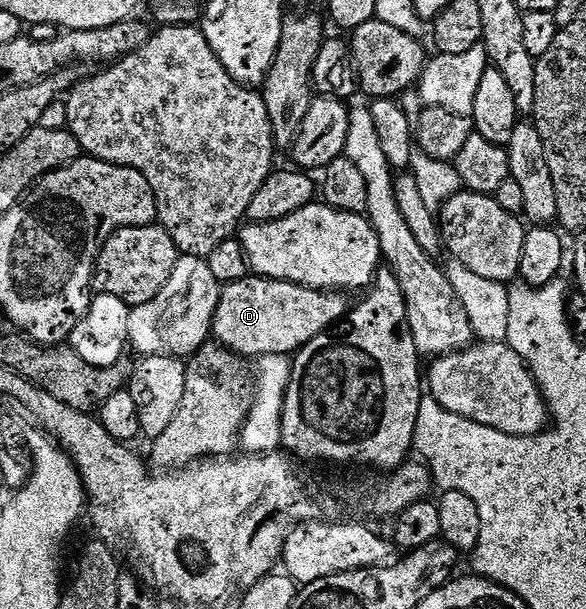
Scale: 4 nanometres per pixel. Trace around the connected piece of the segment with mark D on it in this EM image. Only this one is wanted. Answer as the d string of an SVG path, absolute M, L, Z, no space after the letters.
M250 277L243 281L224 284L221 300L215 309L212 338L222 347L229 348L242 357L260 357L262 355L288 355L306 347L315 337L319 337L331 327L336 327L351 310L350 296L339 291L320 291L304 287L298 283L288 283L282 279L263 279Z

